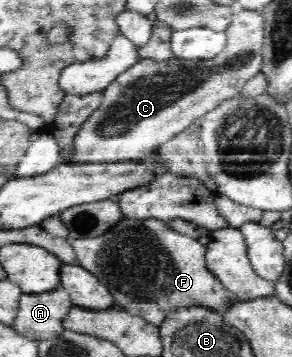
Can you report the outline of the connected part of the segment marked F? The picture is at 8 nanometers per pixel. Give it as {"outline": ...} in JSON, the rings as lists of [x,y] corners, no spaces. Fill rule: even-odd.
{"outline":[[[123,217],[101,236],[69,239],[79,264],[112,292],[115,306],[160,325],[172,310],[202,306],[220,313],[237,302],[234,294],[207,268],[206,247],[173,230],[167,221]]]}

